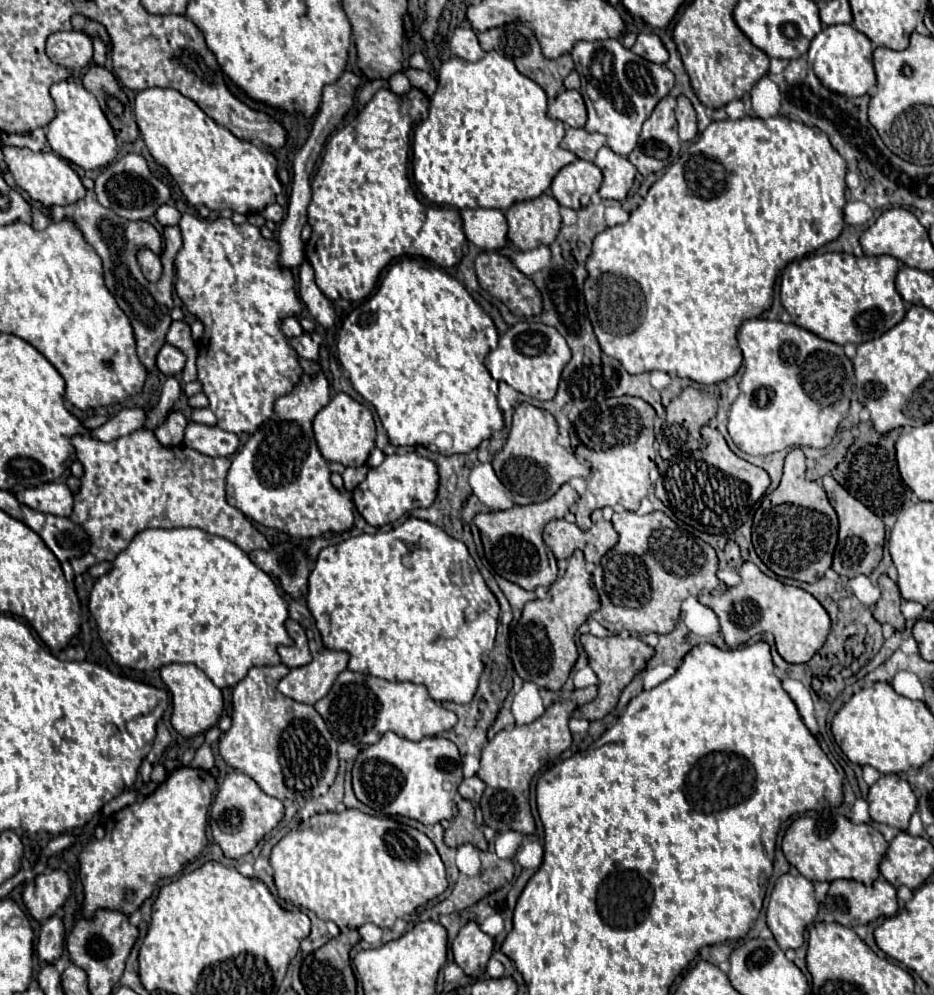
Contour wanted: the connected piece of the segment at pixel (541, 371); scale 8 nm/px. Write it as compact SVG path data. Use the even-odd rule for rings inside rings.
M519 322L499 338L499 346L485 358L485 366L495 380L507 382L517 392L535 400L553 400L561 372L569 360L571 350L555 328L539 322Z

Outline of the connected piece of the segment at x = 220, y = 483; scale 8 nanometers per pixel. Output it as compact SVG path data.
M137 430L127 438L117 438L115 442L99 442L87 436L75 436L71 442L85 474L81 478L81 490L75 494L75 506L69 518L79 522L87 534L91 534L91 554L71 562L75 574L81 568L79 562L83 562L83 568L87 570L103 560L113 562L115 556L147 528L201 528L233 542L243 552L269 546L265 536L225 500L225 478L231 464L229 458L211 458L187 446L165 448L149 430Z

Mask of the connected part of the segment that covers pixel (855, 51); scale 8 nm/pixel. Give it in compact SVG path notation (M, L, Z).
M851 24L825 26L813 40L807 50L807 62L817 74L817 78L829 90L857 98L867 94L875 86L875 70L873 70L873 46L865 34L855 30Z

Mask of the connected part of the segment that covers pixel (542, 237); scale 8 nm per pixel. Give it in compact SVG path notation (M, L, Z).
M549 194L515 202L505 212L505 218L509 222L509 240L521 252L543 244L549 246L561 228L559 204Z

